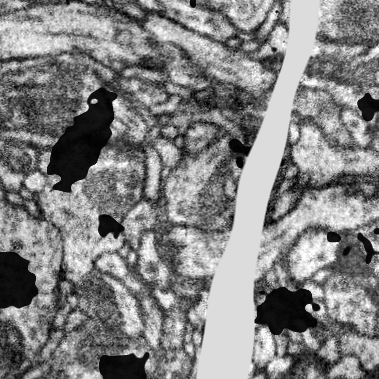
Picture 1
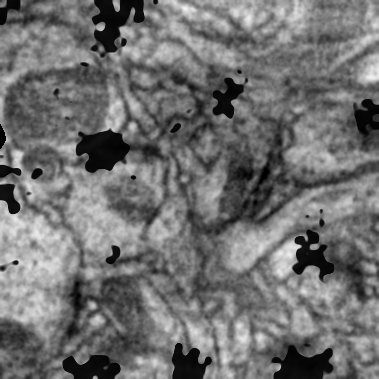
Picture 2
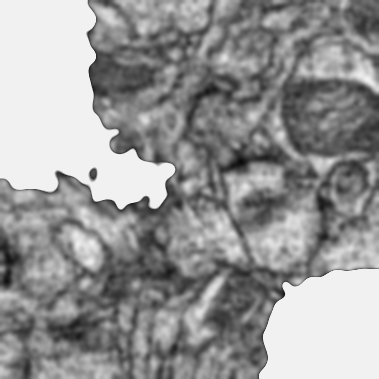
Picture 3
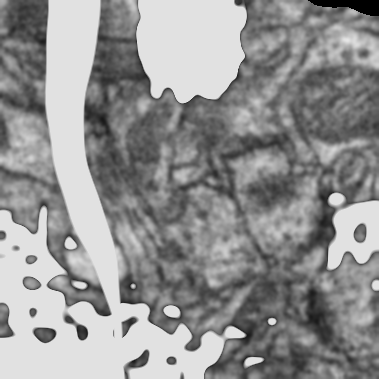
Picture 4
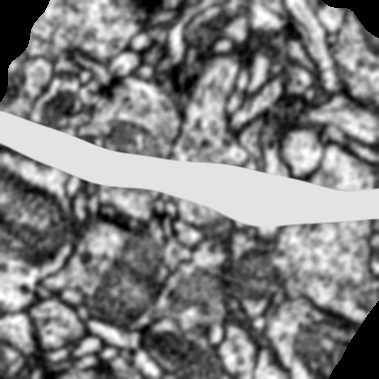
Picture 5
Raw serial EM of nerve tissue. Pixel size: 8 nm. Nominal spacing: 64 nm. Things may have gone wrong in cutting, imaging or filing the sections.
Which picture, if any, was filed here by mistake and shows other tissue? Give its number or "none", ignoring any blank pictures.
none

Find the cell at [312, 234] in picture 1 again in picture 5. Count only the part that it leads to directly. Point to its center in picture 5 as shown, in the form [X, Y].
[303, 151]

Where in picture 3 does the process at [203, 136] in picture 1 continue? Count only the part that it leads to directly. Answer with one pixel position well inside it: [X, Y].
[185, 154]

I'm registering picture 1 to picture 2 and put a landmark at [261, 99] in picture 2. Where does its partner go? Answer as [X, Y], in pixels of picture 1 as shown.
[249, 97]

